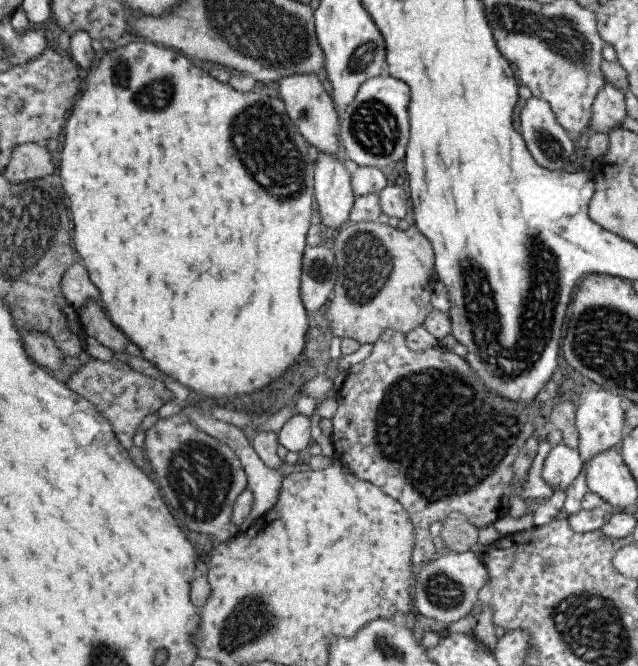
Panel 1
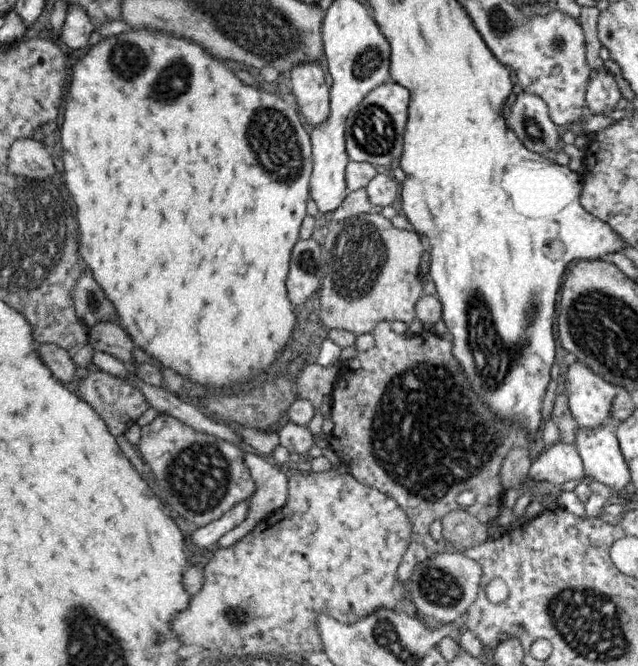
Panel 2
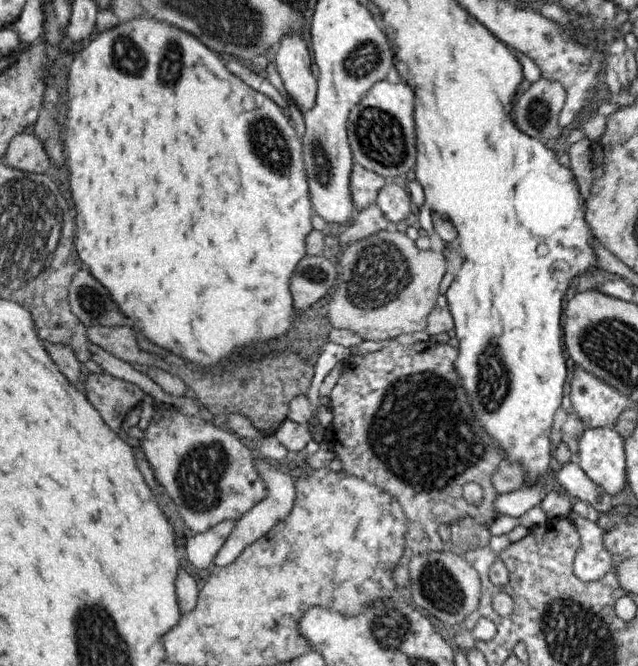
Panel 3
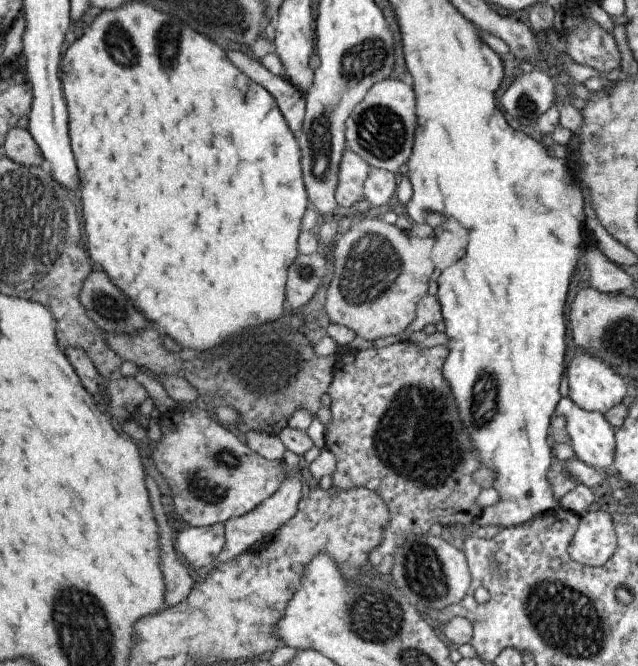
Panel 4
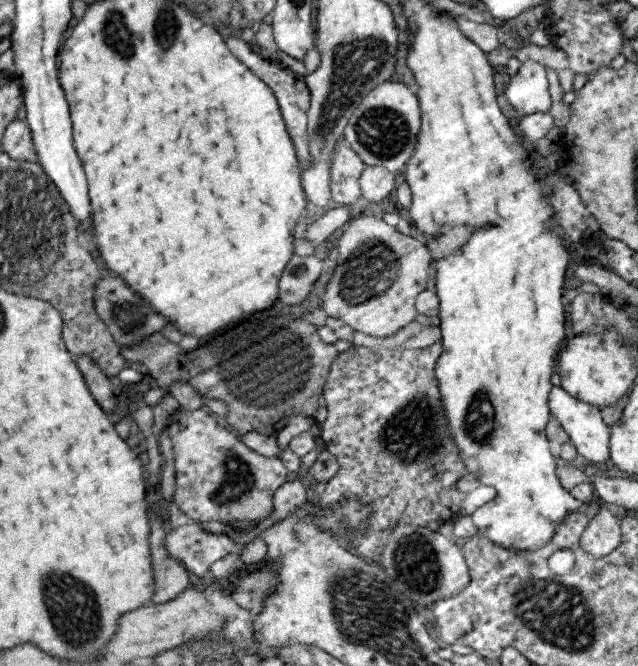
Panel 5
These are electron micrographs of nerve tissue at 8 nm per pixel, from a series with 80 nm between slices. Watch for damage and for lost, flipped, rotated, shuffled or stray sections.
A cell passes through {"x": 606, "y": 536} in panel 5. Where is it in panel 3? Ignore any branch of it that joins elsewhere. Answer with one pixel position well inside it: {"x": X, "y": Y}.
{"x": 592, "y": 563}

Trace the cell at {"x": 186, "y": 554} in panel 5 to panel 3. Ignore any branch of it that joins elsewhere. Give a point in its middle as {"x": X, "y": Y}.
{"x": 201, "y": 550}

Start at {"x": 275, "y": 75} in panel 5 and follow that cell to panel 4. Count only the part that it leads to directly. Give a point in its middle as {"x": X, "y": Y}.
{"x": 290, "y": 102}

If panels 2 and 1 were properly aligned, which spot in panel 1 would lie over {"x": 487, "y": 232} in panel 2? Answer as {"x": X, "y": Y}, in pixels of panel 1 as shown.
{"x": 497, "y": 246}

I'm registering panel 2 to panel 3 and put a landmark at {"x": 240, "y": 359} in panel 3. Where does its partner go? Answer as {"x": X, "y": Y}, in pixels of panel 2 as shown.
{"x": 240, "y": 362}

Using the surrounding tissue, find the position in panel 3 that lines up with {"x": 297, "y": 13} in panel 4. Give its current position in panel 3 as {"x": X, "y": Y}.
{"x": 296, "y": 15}

